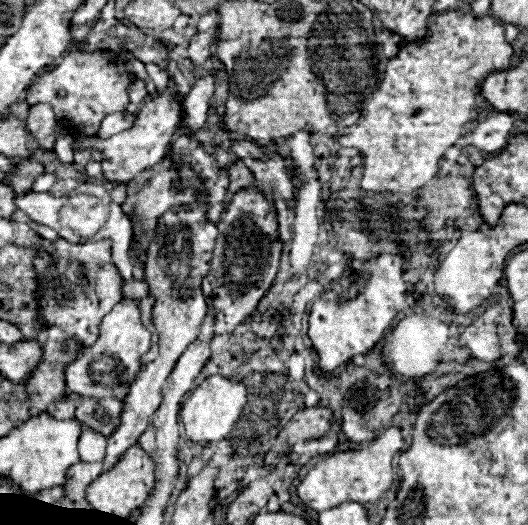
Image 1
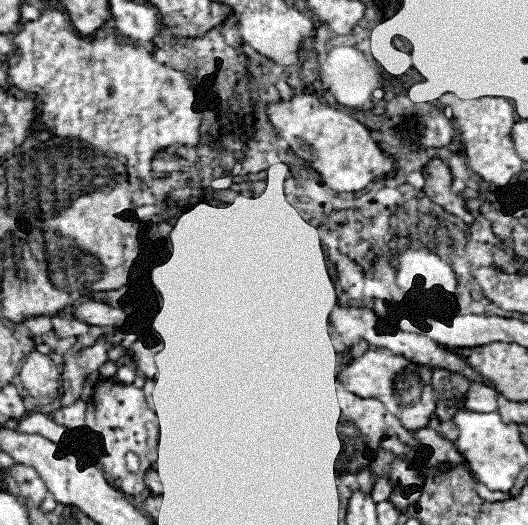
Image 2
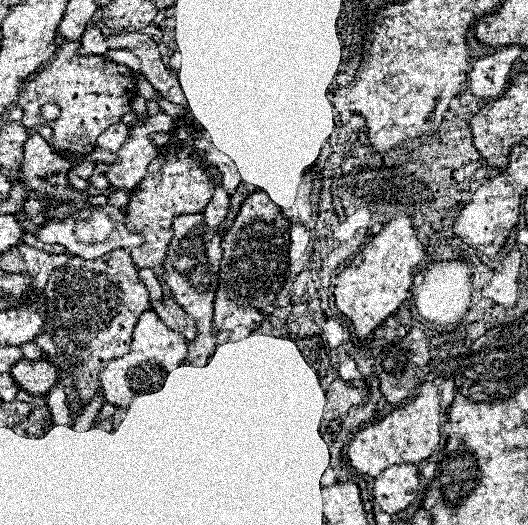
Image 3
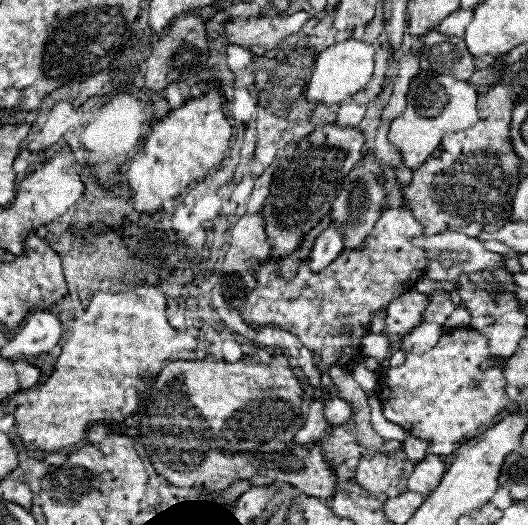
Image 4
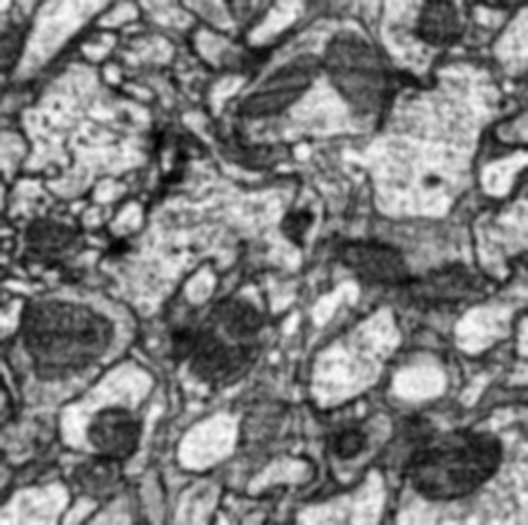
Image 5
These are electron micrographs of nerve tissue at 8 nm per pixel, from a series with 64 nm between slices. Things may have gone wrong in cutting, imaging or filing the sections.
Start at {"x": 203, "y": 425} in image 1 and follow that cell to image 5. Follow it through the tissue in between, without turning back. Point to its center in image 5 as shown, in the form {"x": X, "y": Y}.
{"x": 214, "y": 438}

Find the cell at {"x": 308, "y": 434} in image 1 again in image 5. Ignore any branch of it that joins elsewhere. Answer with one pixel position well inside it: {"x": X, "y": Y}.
{"x": 284, "y": 470}

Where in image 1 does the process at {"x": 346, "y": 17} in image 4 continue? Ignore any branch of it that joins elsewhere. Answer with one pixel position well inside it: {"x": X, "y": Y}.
{"x": 193, "y": 520}

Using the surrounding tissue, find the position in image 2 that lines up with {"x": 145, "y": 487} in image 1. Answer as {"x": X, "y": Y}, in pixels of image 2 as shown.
{"x": 512, "y": 347}

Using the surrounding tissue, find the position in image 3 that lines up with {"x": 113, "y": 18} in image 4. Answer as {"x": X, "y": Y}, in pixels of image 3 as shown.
{"x": 474, "y": 392}

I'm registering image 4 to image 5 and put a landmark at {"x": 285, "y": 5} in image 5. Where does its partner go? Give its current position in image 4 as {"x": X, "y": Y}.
{"x": 250, "y": 511}

